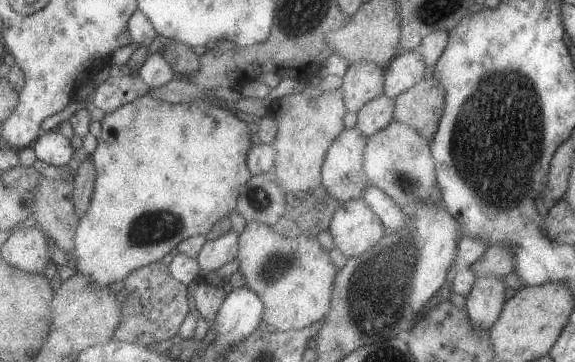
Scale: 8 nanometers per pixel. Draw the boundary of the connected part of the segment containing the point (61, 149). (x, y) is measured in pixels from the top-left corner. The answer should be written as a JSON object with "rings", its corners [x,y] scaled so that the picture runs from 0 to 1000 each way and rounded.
{"rings":[[[103,356],[75,367],[59,406],[66,436],[89,459],[113,459],[130,448],[134,414],[127,409],[123,381]]]}

